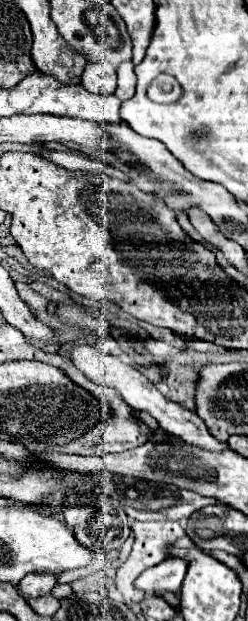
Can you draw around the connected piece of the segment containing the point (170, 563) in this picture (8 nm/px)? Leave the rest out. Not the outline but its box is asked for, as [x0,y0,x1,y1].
[134,558,184,596]

